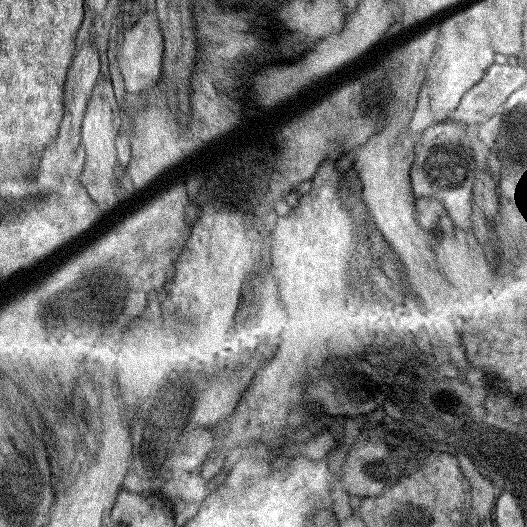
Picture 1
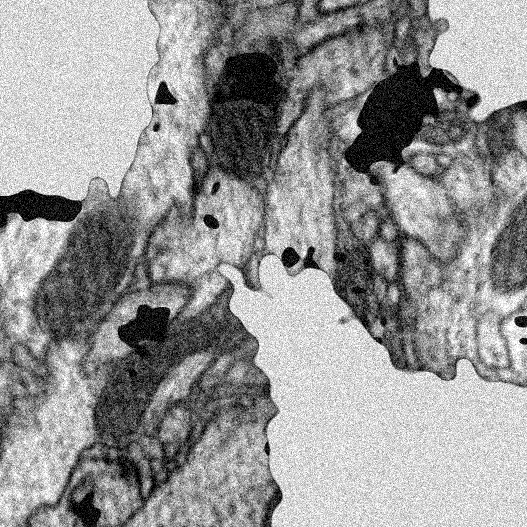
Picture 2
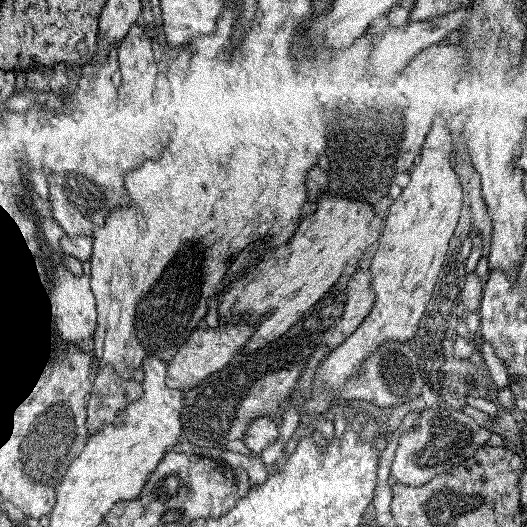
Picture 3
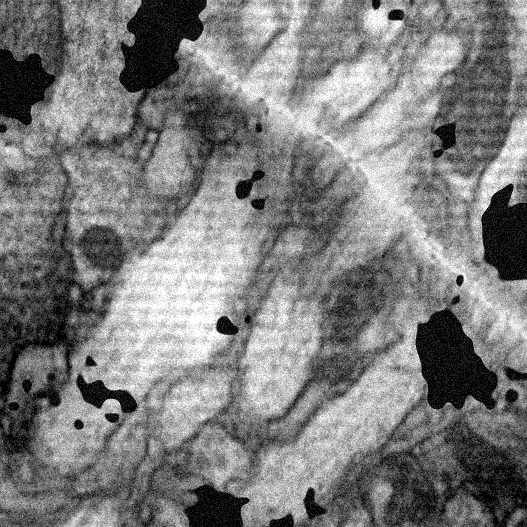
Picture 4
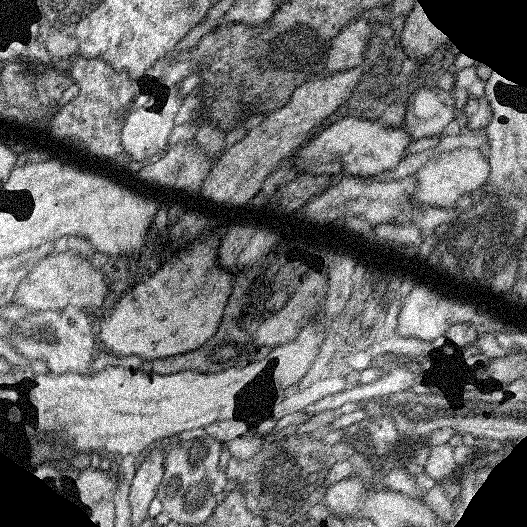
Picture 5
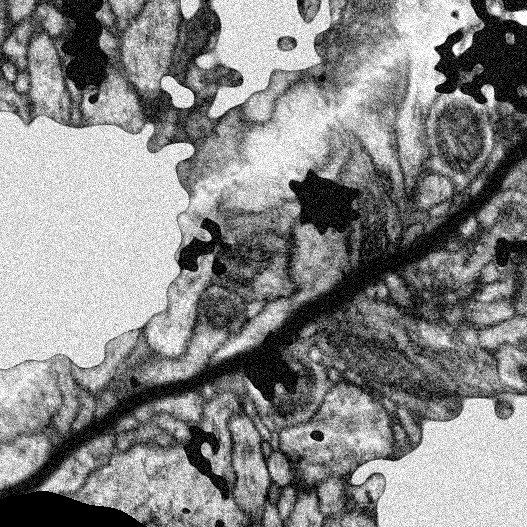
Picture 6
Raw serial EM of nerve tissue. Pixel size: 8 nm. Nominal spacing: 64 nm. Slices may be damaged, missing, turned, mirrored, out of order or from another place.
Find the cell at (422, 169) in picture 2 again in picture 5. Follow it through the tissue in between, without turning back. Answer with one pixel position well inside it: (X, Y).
(461, 336)

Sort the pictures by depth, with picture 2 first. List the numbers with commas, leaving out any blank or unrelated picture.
2, 3, 1, 6, 4, 5

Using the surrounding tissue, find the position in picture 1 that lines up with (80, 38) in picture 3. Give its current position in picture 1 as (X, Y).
(46, 113)

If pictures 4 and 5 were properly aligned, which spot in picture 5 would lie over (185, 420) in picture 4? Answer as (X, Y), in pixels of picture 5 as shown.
(64, 290)

